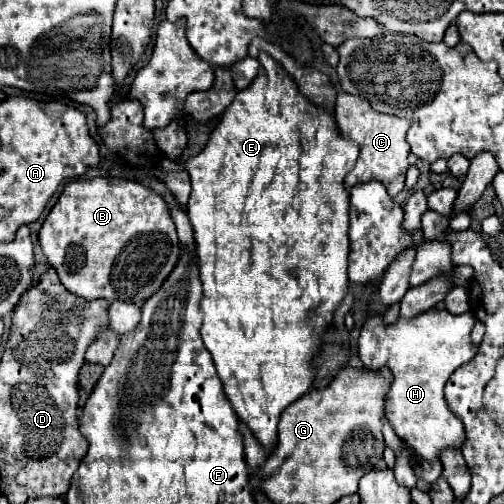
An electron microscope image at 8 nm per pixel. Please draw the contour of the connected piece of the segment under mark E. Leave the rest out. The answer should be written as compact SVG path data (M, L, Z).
M259 51L259 63L263 65L263 73L259 73L253 83L241 91L237 91L233 103L225 109L221 121L213 129L205 149L191 157L187 161L187 171L191 175L191 199L187 205L187 215L195 233L195 245L197 245L197 259L199 259L199 277L203 285L203 299L201 299L201 313L203 313L203 325L201 325L201 337L205 347L209 349L217 375L223 383L225 395L229 403L233 405L237 417L253 431L253 435L259 439L259 443L271 451L277 443L277 423L287 405L297 401L301 395L305 395L313 383L315 369L311 367L311 359L317 355L321 347L321 335L333 321L333 313L339 307L341 299L347 295L349 277L347 277L347 255L349 255L349 193L343 185L345 175L353 169L357 157L359 157L359 145L345 137L337 123L333 109L315 105L305 95L301 95L297 83L293 77L265 51Z

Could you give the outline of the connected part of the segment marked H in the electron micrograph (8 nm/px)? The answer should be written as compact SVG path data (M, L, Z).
M431 309L413 319L399 319L395 325L385 325L373 315L361 328L357 353L367 369L387 367L393 375L385 397L385 415L395 433L411 445L411 449L431 461L445 447L459 449L465 441L463 423L451 413L445 403L443 387L451 373L475 357L477 347L471 343L475 317L471 313L453 315L447 309Z

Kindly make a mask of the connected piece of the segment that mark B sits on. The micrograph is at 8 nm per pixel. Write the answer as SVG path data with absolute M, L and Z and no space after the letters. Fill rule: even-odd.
M117 179L71 181L49 211L39 243L61 283L83 299L145 303L175 269L181 245L167 203L153 189Z

